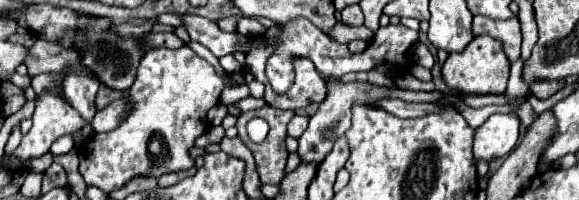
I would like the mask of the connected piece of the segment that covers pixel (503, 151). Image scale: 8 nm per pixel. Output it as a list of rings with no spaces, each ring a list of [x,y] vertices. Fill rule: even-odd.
[[[493,114],[475,130],[473,156],[477,162],[491,162],[507,156],[519,138],[519,120],[509,114]]]

